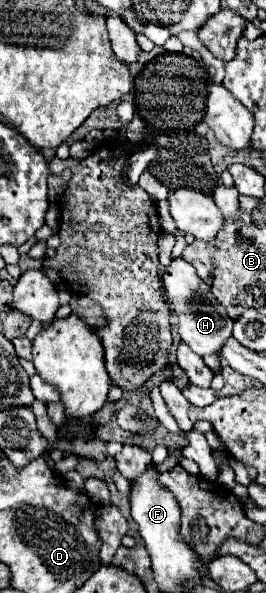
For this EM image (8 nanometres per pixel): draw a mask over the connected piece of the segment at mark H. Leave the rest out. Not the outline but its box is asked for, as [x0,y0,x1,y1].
[163,258,233,356]

